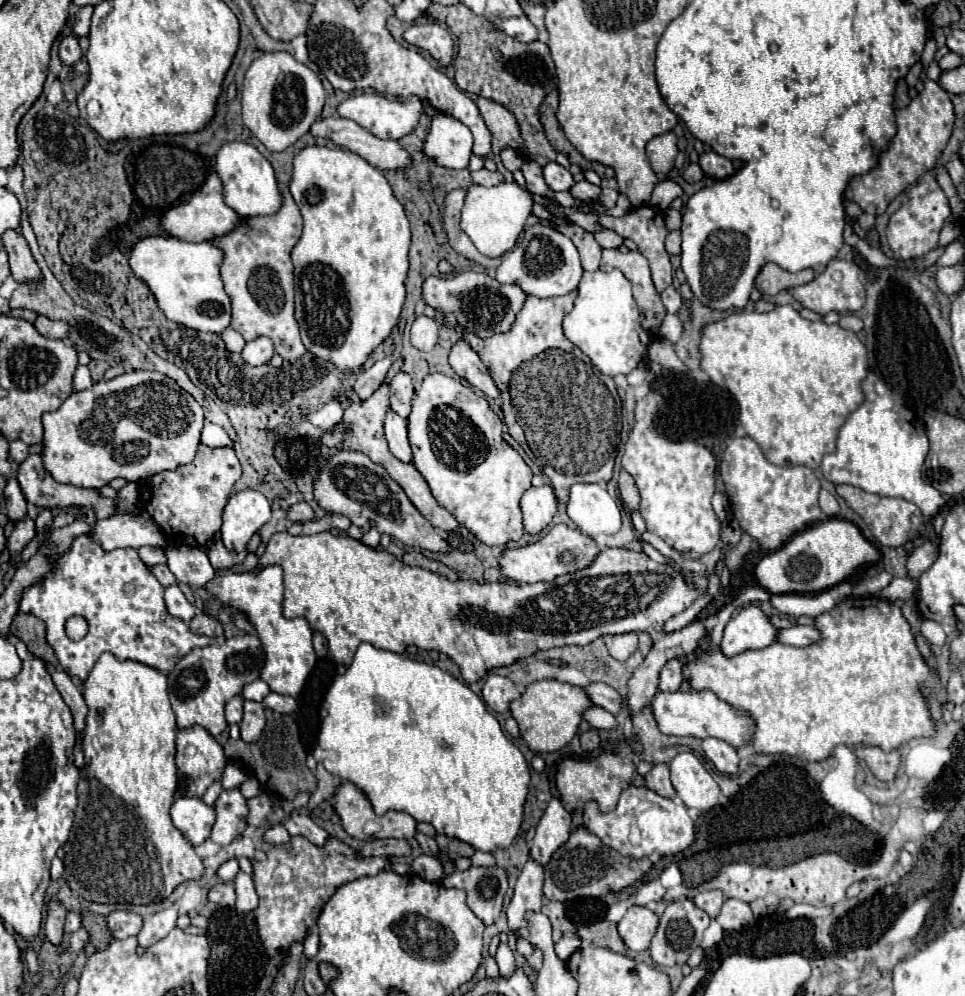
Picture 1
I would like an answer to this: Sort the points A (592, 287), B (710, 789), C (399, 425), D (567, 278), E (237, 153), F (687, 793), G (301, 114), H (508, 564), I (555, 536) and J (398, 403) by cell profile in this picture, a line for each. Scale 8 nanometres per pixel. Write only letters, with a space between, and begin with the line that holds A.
A
B F
C
D
E
G
H I
J

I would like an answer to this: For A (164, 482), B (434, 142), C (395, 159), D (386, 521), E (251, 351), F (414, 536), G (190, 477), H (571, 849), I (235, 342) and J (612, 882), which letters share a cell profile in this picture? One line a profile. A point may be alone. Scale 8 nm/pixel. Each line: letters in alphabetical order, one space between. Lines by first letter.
A G
B
C
D F
E
H J
I

